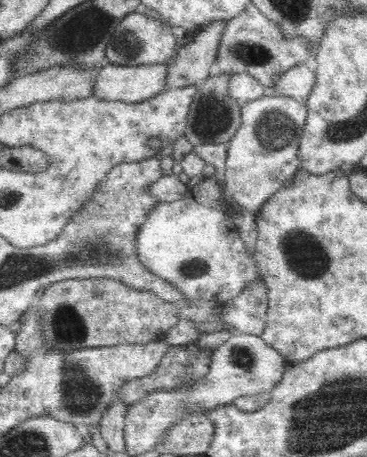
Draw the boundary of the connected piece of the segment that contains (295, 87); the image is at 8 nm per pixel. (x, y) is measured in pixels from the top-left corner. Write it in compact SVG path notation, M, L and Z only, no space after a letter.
M300 63L275 76L272 91L268 87L265 87L265 95L273 92L273 95L277 97L306 100L315 82L316 74L305 63Z

